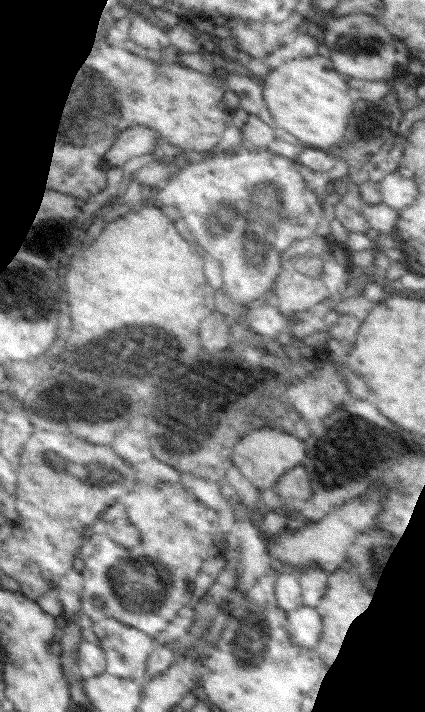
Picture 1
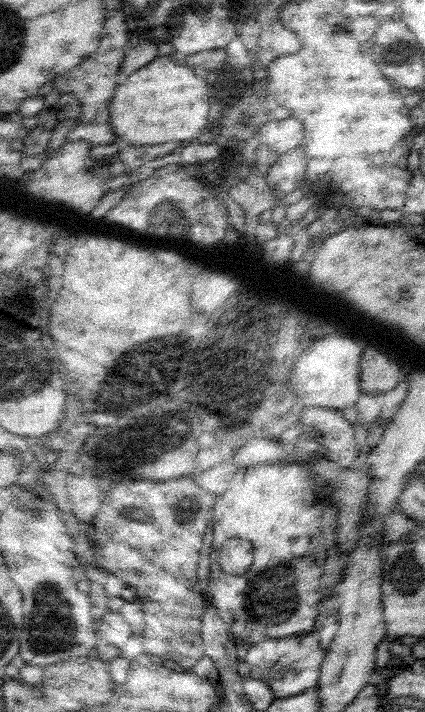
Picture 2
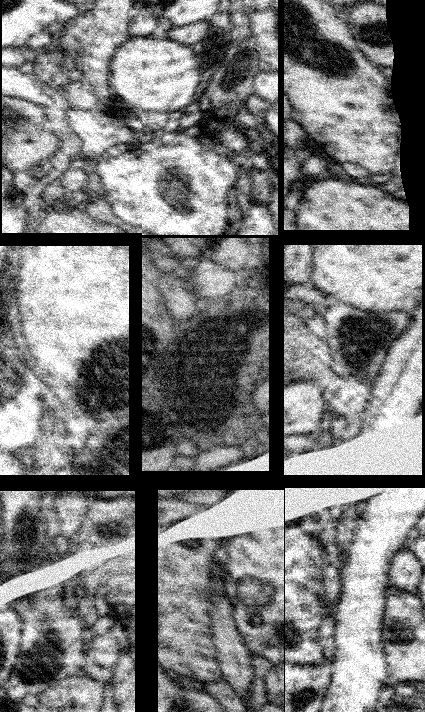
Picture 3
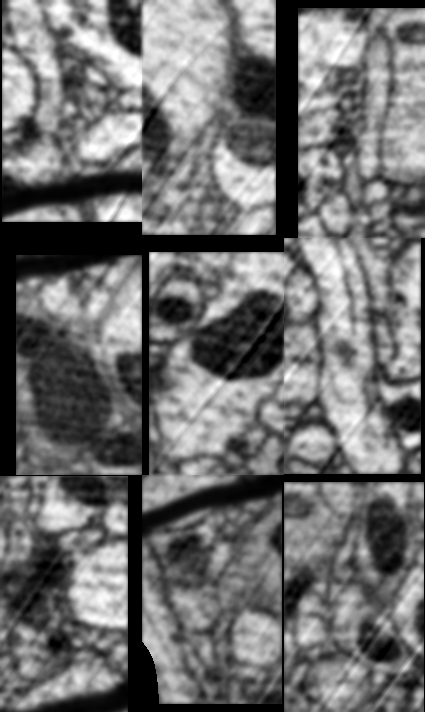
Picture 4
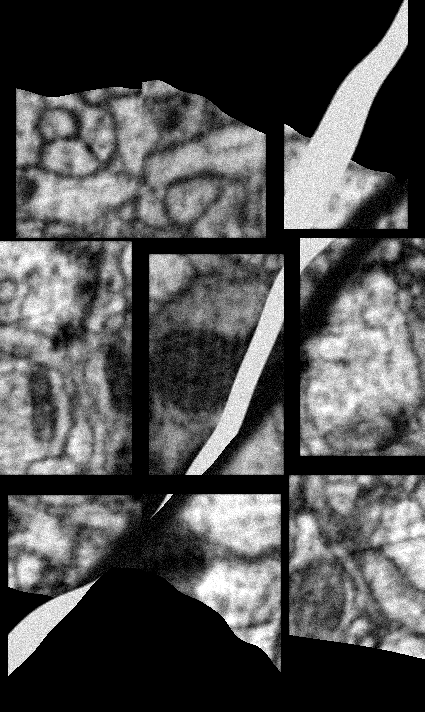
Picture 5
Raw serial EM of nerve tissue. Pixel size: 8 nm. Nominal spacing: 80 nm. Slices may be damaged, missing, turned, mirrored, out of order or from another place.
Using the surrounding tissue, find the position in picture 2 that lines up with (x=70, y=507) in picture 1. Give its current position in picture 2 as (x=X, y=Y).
(x=178, y=558)

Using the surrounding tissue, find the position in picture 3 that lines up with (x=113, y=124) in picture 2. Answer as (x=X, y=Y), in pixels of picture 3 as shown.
(x=117, y=83)

